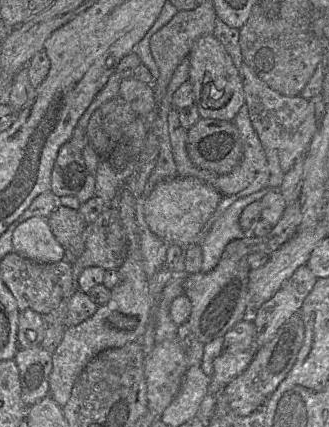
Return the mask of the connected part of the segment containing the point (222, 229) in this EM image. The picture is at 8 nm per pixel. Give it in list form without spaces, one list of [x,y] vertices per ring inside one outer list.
[[[266,191],[247,196],[240,193],[222,196],[199,243],[202,250],[201,273],[208,273],[217,266],[225,246],[230,241],[249,236],[249,232],[243,231],[239,225],[240,213],[251,203],[259,203],[260,207],[260,198],[265,194]]]

